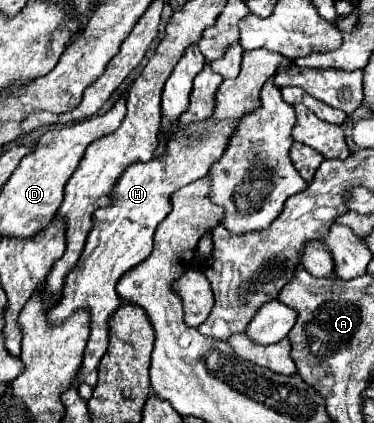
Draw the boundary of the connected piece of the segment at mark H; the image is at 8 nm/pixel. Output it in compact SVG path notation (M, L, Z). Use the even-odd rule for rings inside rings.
M252 50L244 52L242 60L242 72L234 80L224 80L220 84L220 90L216 94L216 110L212 118L200 124L190 124L186 130L180 130L180 126L174 126L174 132L170 136L170 142L166 146L166 156L154 158L150 162L136 162L118 180L114 186L114 202L106 208L100 208L94 214L94 228L90 230L90 236L84 244L82 256L78 258L78 264L72 268L72 272L64 280L62 288L62 302L54 306L48 314L50 322L56 324L58 320L66 320L70 314L74 314L78 308L88 308L92 312L92 334L84 352L84 364L78 372L78 382L86 378L92 370L98 368L106 348L108 348L108 322L114 316L116 308L122 304L116 294L116 284L120 276L138 266L142 260L146 260L152 252L152 236L156 232L156 226L170 214L172 194L198 180L204 178L210 170L210 164L214 160L220 160L222 152L226 150L226 144L230 142L230 136L234 132L234 124L250 112L256 110L260 104L260 90L266 80L282 68L282 64L292 64L294 60L286 60L284 56L272 54L268 50Z

